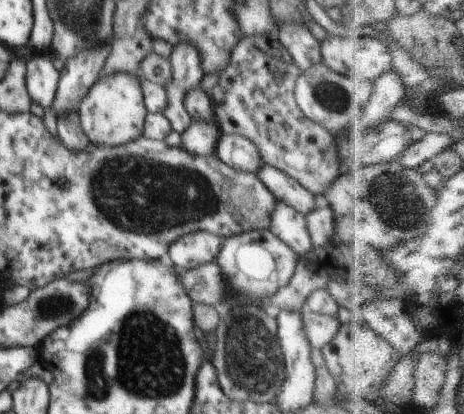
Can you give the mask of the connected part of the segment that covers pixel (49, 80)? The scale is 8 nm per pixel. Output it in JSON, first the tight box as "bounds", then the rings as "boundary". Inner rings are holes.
{"bounds":[25,56,59,109],"boundary":[[[45,56],[30,58],[26,66],[25,84],[31,101],[44,109],[50,107],[57,91],[59,70]]]}

